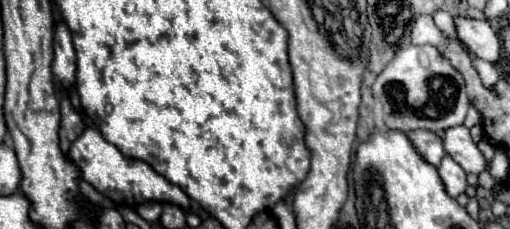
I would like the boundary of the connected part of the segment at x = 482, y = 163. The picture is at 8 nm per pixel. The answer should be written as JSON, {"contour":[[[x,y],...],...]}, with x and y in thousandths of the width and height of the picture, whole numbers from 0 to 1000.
{"contour":[[[912,546],[876,563],[869,590],[869,633],[876,677],[884,677],[912,738],[912,755],[939,764],[943,747],[959,738],[955,694],[939,659],[935,624],[924,598],[924,572]]]}

